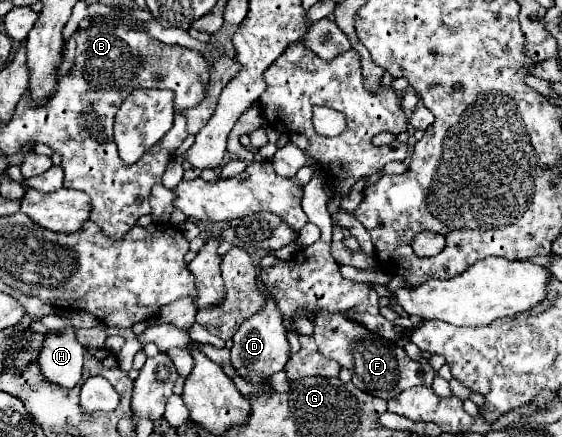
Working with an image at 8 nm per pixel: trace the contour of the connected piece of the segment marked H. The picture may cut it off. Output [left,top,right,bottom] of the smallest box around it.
[37,326,85,388]

